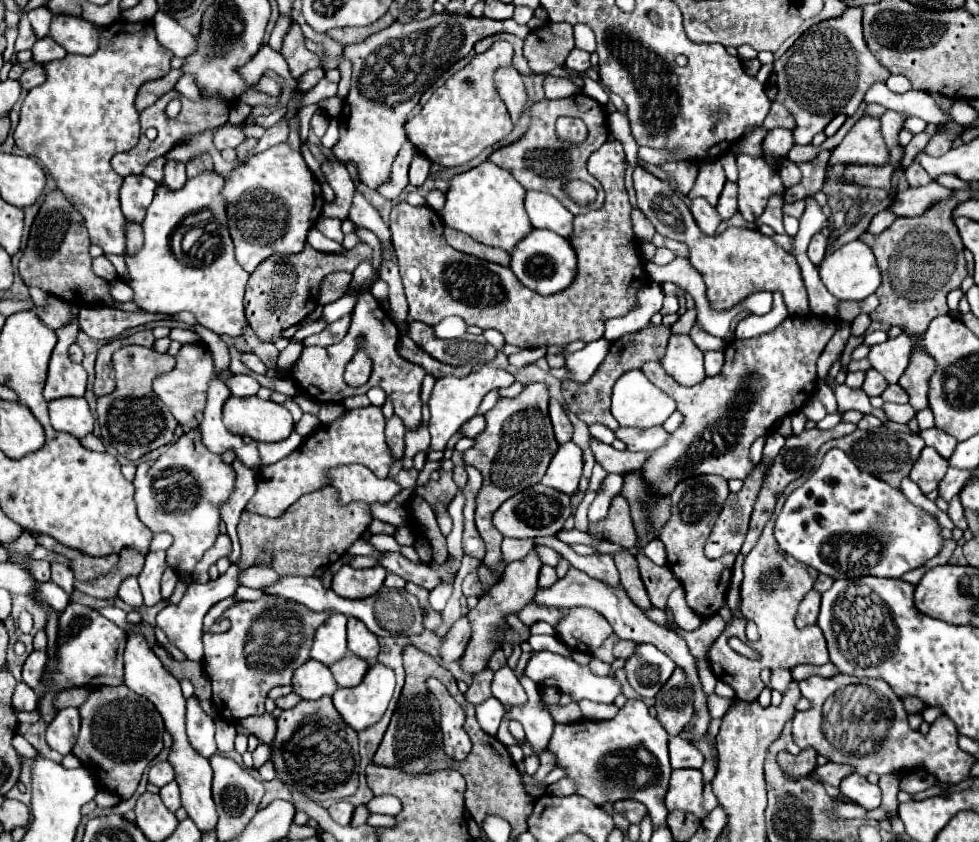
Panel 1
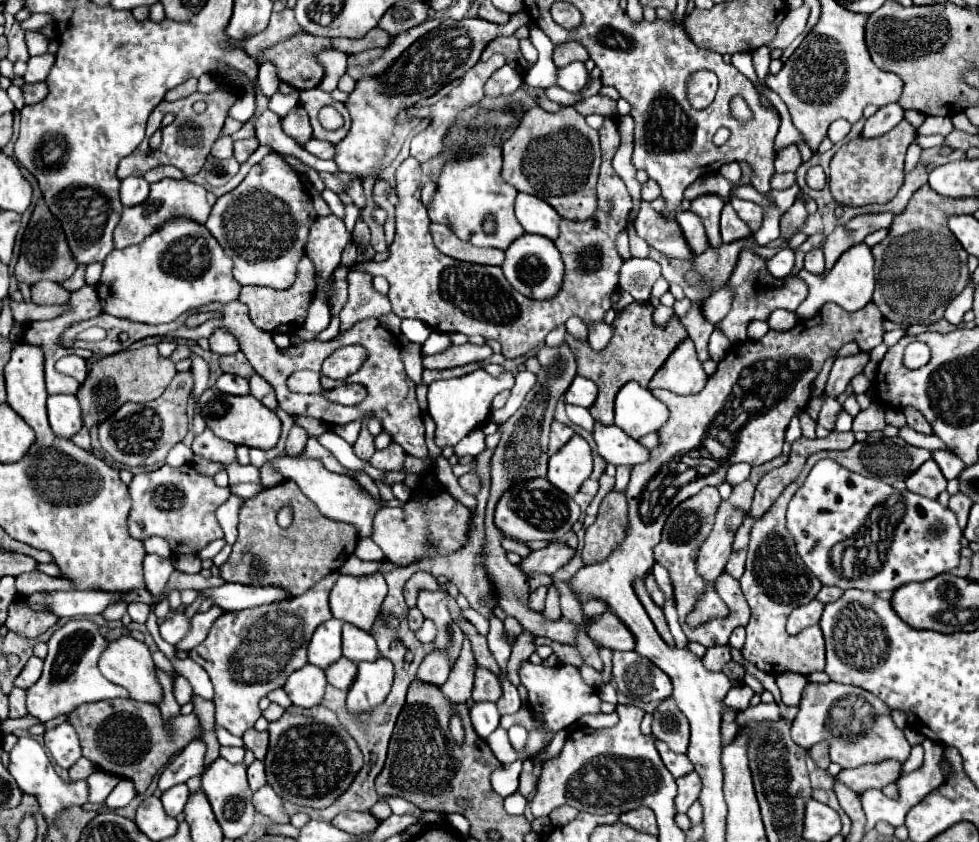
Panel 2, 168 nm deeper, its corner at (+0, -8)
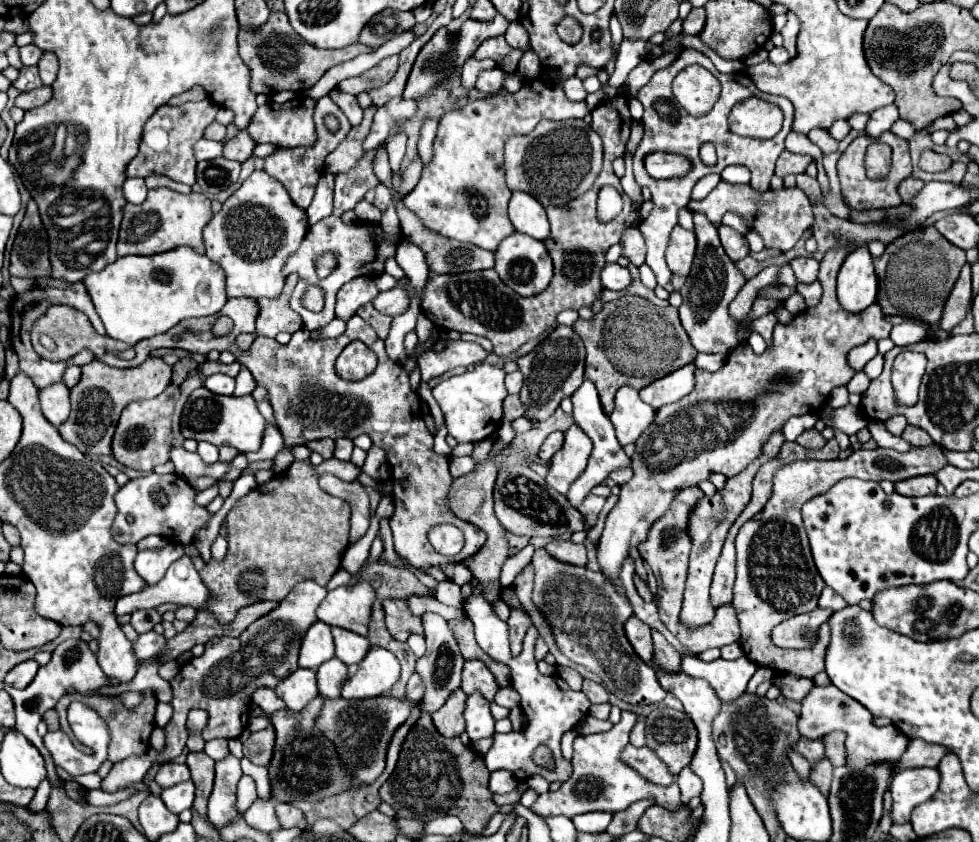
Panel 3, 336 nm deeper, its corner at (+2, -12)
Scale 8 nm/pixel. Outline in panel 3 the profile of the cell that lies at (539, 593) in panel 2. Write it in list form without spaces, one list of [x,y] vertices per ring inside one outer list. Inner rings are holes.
[[[512,610],[510,618],[508,618],[508,630],[510,630],[510,648],[514,654],[518,654],[522,650],[522,640],[524,634],[528,630],[528,614],[520,612],[520,610]]]

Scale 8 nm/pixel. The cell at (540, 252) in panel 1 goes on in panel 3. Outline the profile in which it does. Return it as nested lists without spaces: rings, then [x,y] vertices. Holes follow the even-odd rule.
[[[514,232],[512,236],[508,236],[500,242],[494,256],[496,256],[494,270],[498,272],[500,280],[506,286],[510,286],[514,292],[518,292],[520,296],[534,296],[534,294],[548,288],[552,274],[554,274],[554,268],[552,268],[550,254],[540,240],[534,240],[534,238],[528,238],[526,234]]]

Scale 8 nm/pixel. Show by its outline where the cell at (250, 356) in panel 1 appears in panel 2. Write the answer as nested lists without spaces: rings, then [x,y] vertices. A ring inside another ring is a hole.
[[[242,352],[232,354],[232,356],[220,356],[220,366],[222,366],[224,372],[242,376],[246,379],[255,374],[250,362],[246,360],[246,356]]]

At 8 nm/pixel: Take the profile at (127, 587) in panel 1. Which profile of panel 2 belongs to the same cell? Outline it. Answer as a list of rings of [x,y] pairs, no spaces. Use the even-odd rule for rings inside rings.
[[[130,602],[128,604],[128,614],[134,622],[146,622],[148,618],[148,604],[142,604],[142,602]]]

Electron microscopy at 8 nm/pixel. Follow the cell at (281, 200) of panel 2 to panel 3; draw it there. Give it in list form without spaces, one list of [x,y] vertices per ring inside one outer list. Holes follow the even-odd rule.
[[[264,170],[252,172],[204,228],[206,256],[222,266],[226,274],[226,296],[278,298],[284,286],[282,266],[286,258],[298,250],[306,230],[306,212],[290,200],[284,186],[264,174]]]

